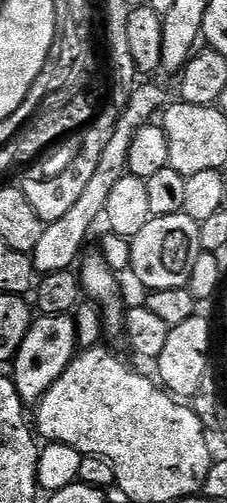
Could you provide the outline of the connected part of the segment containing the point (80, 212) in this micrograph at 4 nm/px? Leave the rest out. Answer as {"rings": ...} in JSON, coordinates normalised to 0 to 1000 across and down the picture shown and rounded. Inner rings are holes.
{"rings":[[[608,169],[590,177],[559,215],[476,260],[463,292],[436,310],[436,334],[419,334],[419,350],[401,350],[366,390],[348,390],[348,400],[291,425],[260,429],[260,437],[203,447],[189,469],[172,475],[172,487],[145,497],[137,507],[145,533],[167,547],[194,549],[225,541],[308,535],[361,511],[379,495],[374,479],[392,473],[392,455],[458,427],[471,390],[489,390],[489,374],[507,374],[507,366],[524,366],[524,358],[542,358],[542,350],[564,340],[559,302],[577,302],[577,278],[595,262],[612,254],[661,249],[678,241],[674,225],[692,217],[696,225],[731,203],[736,197],[709,189],[709,179],[692,171]]]}

